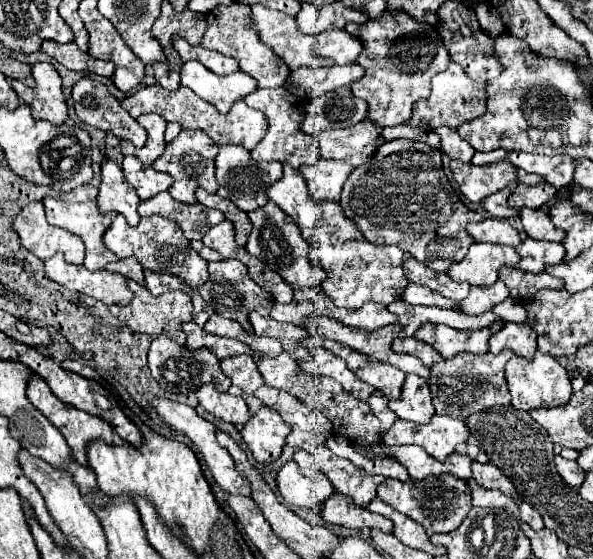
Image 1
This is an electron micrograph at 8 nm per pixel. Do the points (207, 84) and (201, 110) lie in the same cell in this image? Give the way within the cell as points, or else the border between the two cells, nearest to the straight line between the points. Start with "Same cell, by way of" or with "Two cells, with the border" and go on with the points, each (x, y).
Two cells, with the border (181, 86), (190, 88), (192, 92), (195, 92), (206, 102), (213, 104), (218, 109), (218, 112), (225, 115), (236, 102), (244, 99)

